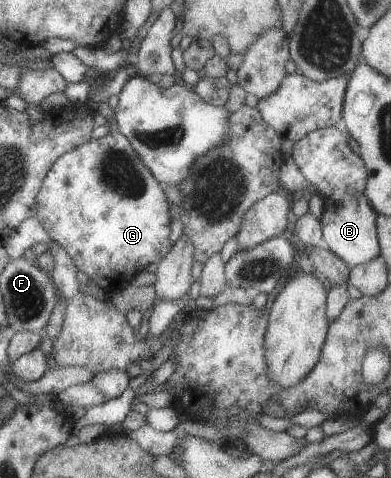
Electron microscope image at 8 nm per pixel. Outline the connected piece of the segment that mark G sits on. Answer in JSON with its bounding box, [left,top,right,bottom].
[35,131,170,292]

